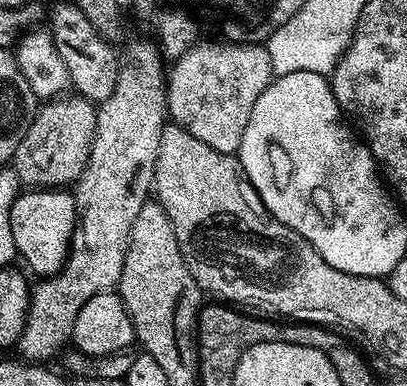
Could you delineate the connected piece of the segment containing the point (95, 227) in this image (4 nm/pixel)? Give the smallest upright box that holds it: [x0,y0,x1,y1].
[16,40,168,362]

